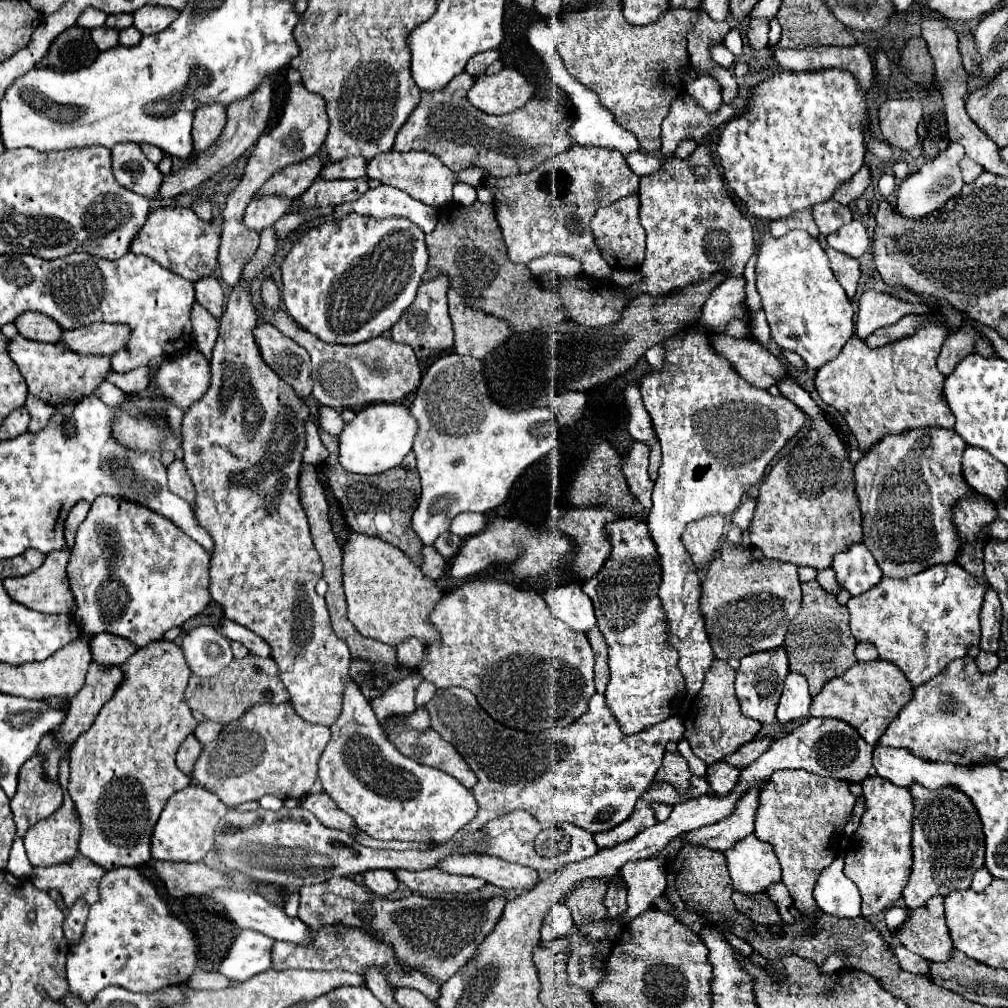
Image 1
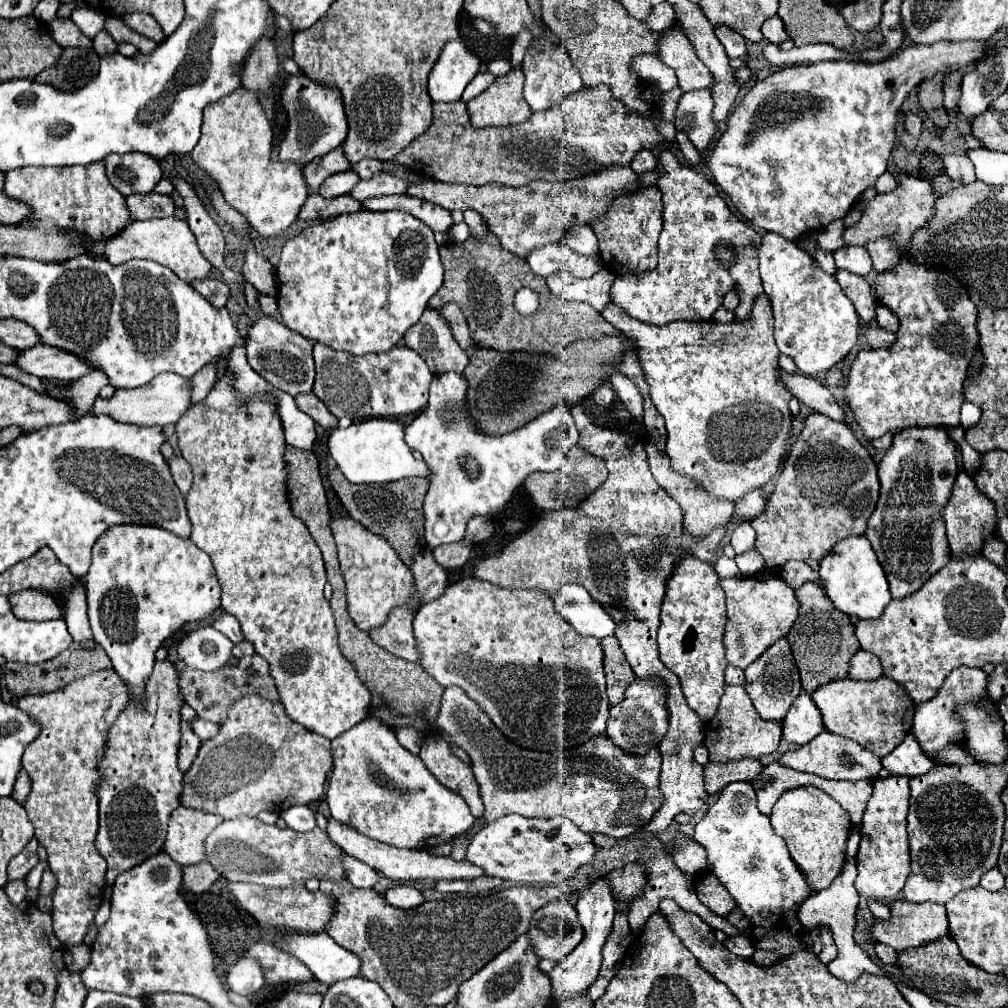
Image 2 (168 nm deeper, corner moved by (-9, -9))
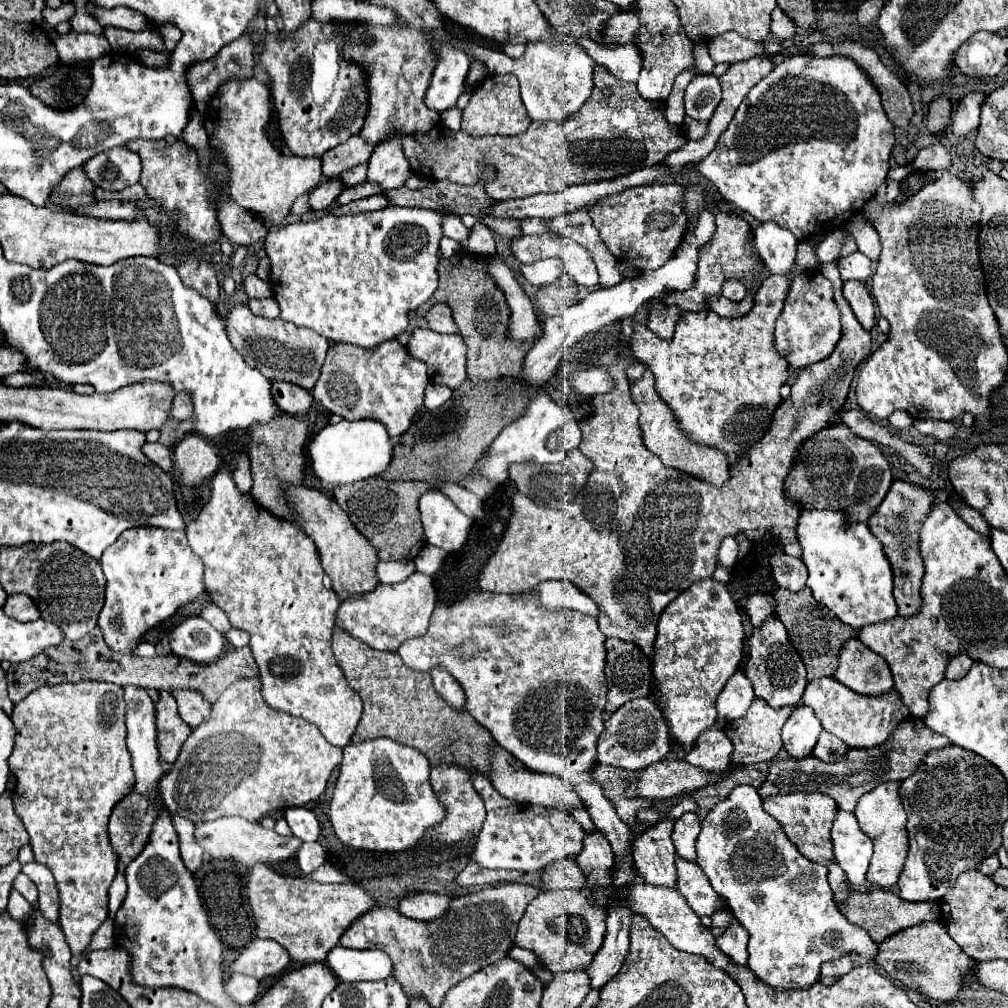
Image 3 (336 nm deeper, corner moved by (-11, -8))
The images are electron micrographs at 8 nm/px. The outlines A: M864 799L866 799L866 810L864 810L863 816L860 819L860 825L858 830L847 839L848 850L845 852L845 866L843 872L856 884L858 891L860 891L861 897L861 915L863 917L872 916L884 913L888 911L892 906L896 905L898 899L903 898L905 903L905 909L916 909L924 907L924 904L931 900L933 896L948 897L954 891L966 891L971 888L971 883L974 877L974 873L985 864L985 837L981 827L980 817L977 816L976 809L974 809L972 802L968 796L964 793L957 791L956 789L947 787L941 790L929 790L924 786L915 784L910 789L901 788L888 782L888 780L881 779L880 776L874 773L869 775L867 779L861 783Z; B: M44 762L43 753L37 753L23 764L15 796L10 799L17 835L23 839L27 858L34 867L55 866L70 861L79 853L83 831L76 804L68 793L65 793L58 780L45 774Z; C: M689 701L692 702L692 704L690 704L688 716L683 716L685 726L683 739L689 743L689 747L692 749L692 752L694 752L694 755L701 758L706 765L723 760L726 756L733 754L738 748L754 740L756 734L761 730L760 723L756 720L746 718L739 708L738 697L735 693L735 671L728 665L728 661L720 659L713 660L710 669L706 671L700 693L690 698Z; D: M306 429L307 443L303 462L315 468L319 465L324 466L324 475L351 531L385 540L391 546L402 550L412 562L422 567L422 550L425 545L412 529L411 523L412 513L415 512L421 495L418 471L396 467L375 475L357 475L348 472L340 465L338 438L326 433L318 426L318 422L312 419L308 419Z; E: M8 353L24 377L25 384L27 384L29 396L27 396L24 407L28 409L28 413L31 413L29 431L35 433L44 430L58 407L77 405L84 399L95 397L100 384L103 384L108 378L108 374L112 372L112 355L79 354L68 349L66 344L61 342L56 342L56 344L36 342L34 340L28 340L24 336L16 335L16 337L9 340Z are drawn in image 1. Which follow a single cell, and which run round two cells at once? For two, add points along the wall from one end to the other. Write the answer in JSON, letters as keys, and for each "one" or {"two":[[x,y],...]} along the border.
{"A":{"two":[[909,789],[914,807],[911,830],[912,863],[909,879],[901,892],[902,897]]},"B":{"two":[[65,793],[60,805],[47,816],[33,823],[25,831],[22,836],[23,838]]},"C":"one","D":{"two":[[318,426],[316,430],[319,440],[328,453],[323,463],[324,465]]},"E":{"two":[[29,395],[33,395],[42,402],[56,408]]}}

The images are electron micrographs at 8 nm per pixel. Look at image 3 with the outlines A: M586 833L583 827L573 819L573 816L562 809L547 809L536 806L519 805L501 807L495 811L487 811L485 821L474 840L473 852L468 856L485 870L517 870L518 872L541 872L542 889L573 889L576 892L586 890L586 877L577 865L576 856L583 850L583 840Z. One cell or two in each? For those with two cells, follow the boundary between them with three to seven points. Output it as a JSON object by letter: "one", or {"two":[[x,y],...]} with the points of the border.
{"A":{"two":[[575,858],[562,857],[545,869]]}}

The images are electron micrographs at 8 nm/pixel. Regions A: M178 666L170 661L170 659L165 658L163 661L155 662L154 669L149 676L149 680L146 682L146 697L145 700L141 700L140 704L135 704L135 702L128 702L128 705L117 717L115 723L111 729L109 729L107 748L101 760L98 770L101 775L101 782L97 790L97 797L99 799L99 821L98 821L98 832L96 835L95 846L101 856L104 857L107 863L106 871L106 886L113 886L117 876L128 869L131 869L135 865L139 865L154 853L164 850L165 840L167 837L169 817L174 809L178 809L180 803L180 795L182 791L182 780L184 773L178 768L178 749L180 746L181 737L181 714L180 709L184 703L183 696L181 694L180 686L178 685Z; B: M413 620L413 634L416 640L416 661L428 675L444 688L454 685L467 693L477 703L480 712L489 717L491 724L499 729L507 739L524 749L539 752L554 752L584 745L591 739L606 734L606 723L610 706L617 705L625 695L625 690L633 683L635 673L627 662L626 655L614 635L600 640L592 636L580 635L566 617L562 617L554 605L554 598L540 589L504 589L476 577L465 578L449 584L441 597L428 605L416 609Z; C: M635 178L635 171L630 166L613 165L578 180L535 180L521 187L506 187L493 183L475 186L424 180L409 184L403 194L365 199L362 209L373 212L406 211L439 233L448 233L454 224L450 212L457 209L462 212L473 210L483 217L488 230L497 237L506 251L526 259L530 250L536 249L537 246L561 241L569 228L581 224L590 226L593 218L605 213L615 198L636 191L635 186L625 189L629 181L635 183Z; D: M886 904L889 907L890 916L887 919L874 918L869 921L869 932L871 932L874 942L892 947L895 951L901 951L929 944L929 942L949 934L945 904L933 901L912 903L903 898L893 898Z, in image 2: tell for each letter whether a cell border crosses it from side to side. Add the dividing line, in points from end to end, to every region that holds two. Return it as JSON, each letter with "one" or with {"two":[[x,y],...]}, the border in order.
{"A":"one","B":{"two":[[601,640],[605,693],[607,695],[607,702],[610,705]]},"C":{"two":[[406,193],[440,204],[449,212]]},"D":"one"}

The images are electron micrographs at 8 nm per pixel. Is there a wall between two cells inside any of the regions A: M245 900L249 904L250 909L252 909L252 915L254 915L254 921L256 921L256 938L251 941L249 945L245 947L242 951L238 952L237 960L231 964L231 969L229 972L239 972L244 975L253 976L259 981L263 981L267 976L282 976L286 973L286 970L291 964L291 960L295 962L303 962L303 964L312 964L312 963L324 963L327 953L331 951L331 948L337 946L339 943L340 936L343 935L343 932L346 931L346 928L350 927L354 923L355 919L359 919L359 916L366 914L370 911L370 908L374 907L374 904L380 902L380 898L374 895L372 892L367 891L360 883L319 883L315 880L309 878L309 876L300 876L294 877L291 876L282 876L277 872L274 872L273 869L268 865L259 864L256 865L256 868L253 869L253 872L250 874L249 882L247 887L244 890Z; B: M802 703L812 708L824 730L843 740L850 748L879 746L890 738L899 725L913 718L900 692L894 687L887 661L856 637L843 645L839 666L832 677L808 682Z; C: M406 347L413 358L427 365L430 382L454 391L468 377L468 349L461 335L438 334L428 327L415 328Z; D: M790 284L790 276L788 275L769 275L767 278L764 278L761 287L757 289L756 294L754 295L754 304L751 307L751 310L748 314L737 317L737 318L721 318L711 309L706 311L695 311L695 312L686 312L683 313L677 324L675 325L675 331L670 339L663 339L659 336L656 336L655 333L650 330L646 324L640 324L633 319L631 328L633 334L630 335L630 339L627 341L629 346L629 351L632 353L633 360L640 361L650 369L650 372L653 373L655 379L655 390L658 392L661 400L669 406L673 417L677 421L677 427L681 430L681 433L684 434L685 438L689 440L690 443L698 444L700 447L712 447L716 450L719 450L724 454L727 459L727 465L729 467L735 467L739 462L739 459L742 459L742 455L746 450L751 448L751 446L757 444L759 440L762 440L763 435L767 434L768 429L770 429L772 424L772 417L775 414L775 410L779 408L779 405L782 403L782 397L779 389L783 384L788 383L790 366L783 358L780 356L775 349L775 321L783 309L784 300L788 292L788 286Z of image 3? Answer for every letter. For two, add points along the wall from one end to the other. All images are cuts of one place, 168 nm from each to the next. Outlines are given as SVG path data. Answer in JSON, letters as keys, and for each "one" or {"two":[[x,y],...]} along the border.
{"A":{"two":[[256,937],[274,939],[292,959]]},"B":{"two":[[831,677],[860,694],[877,695],[893,687]]},"C":"one","D":"one"}

